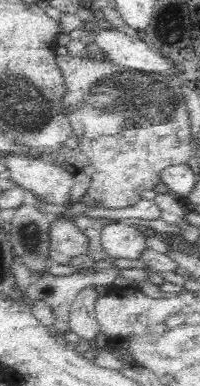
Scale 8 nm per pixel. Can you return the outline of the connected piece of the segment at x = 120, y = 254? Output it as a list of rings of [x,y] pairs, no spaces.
[[[116,220],[102,228],[102,249],[108,258],[142,260],[150,245],[136,225],[126,225]]]

